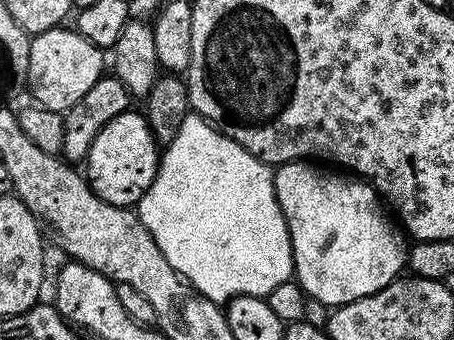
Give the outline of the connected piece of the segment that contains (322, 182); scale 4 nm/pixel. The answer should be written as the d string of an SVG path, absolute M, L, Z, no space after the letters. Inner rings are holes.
M308 160L289 161L285 165L276 166L273 186L285 222L289 224L296 280L312 300L314 297L328 307L336 307L377 293L397 280L403 269L403 245L401 249L397 233L393 230L394 222L385 218L386 210L379 200L379 194L368 181L356 175L342 175L337 171L324 173L321 169L324 168Z

